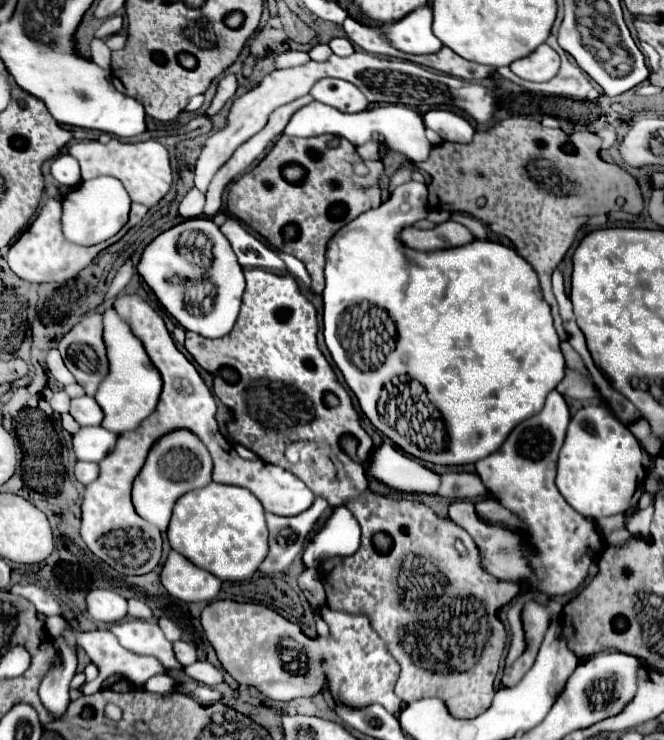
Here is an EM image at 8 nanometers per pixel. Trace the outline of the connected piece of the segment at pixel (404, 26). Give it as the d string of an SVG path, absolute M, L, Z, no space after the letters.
M426 3L410 11L386 35L392 45L404 53L436 53L442 49L442 43L432 33L432 5Z

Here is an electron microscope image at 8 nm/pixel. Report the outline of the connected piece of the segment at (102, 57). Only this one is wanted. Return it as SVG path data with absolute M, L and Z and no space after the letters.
M93 39L91 42L91 58L103 69L111 67L111 50L107 47L104 40Z

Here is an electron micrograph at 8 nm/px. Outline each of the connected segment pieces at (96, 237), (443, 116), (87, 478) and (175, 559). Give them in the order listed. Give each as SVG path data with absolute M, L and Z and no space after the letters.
M96 177L90 181L82 181L62 199L64 237L76 245L98 245L110 239L128 223L130 203L132 201L124 185L114 177Z
M428 111L426 115L423 115L423 121L428 129L446 133L446 141L470 143L476 133L466 119L450 111Z
M78 461L76 465L76 479L84 485L92 483L96 477L98 477L100 469L98 469L98 463L84 463L84 461Z
M170 551L160 573L160 581L172 597L186 603L214 601L222 585L218 577L196 567L176 551Z

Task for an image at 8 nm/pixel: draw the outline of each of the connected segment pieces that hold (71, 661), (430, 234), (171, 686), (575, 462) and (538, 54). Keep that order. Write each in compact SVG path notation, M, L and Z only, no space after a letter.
M60 637L54 639L54 647L60 655L40 683L40 701L50 713L54 713L56 719L60 719L70 703L68 689L76 673L76 653L72 653L72 649L68 649Z
M446 221L436 225L434 229L416 229L416 227L406 227L400 233L400 239L404 245L418 249L418 251L436 251L436 249L446 249L446 247L460 247L476 237L466 229L464 225L456 221Z
M160 673L160 675L152 677L152 681L146 681L144 689L150 693L166 697L166 695L172 695L176 691L176 681L168 673Z
M584 407L572 417L556 477L556 487L570 507L590 519L628 513L644 493L644 479L640 443L608 407Z
M544 43L528 57L516 59L510 69L528 81L550 81L560 69L560 55Z

